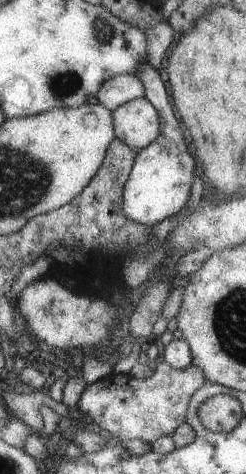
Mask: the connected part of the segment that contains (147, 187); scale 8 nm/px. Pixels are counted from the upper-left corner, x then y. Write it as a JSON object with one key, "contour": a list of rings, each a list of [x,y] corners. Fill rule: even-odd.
{"contour":[[[141,63],[135,76],[141,81],[144,88],[144,97],[157,111],[160,129],[155,140],[136,152],[127,180],[121,191],[121,208],[123,214],[137,224],[152,227],[168,216],[175,215],[186,204],[189,196],[189,188],[193,180],[195,160],[192,153],[187,151],[181,124],[173,114],[171,104],[167,100],[167,94],[158,70],[149,63]]]}

